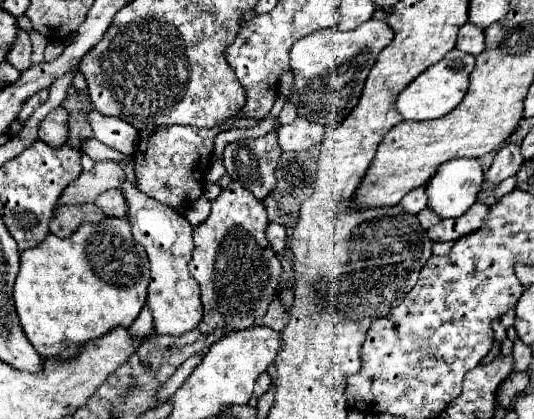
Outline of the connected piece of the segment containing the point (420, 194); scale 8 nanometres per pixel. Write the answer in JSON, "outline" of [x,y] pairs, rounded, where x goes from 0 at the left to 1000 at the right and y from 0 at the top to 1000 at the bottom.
{"outline":[[[779,449],[779,453],[764,458],[749,477],[745,492],[757,496],[757,506],[764,506],[764,511],[783,511],[790,496],[798,496],[798,458],[794,458],[794,449]]]}

